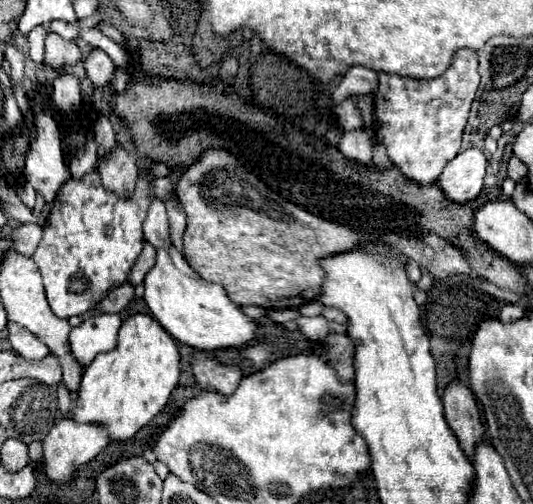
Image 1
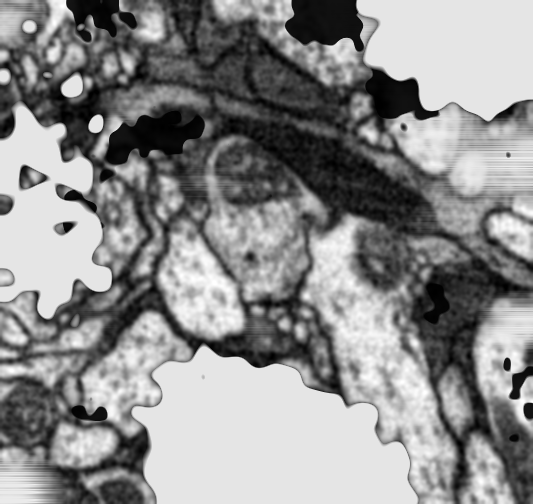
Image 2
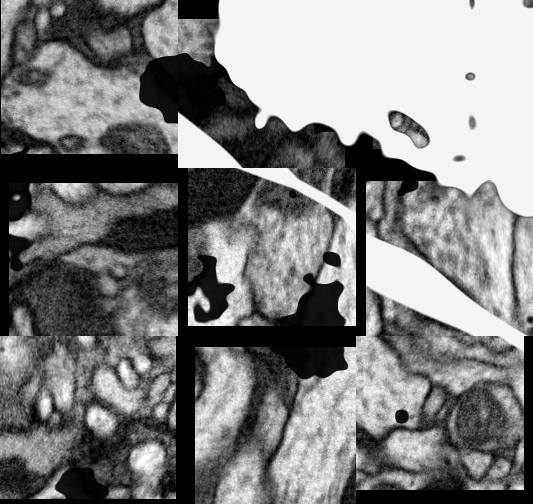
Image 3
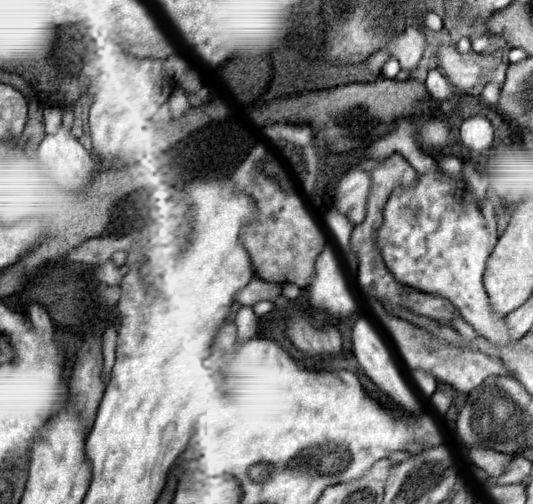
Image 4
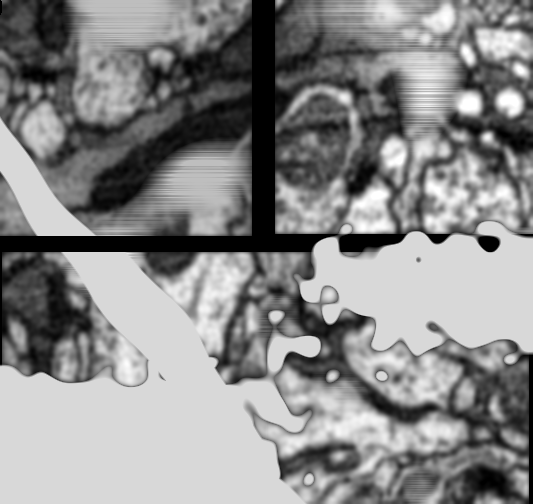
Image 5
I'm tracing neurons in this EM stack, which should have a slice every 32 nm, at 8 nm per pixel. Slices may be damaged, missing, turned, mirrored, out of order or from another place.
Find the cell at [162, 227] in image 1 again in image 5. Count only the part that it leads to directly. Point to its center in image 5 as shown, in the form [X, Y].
[392, 159]

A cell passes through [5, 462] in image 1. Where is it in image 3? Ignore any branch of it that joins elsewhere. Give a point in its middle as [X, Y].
[477, 464]

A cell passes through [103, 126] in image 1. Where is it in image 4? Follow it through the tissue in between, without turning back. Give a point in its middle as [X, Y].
[404, 140]

